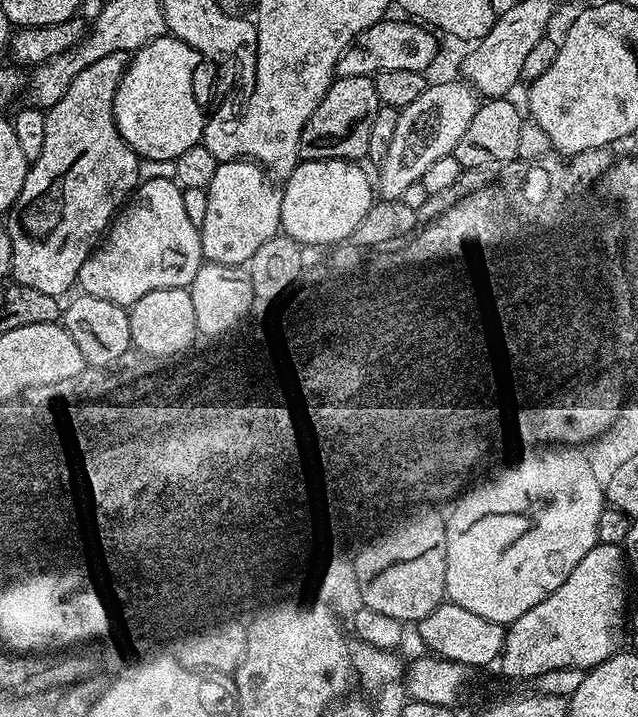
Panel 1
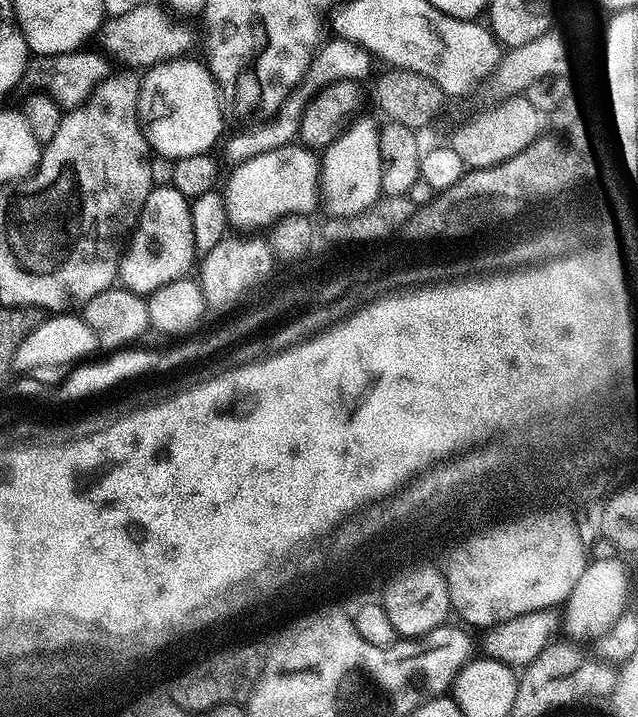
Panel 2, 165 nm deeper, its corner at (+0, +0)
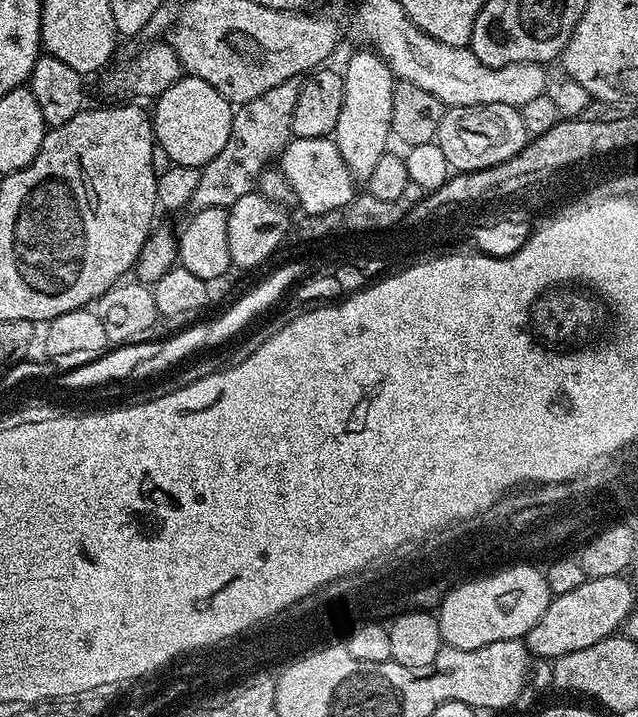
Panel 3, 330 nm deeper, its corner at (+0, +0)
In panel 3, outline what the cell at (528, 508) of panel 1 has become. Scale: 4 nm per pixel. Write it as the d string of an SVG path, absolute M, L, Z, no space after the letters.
M516 568L504 575L482 580L480 583L465 579L463 584L452 588L435 613L440 639L449 648L476 650L490 646L490 642L519 640L542 618L550 599L545 573L536 575L531 568Z

